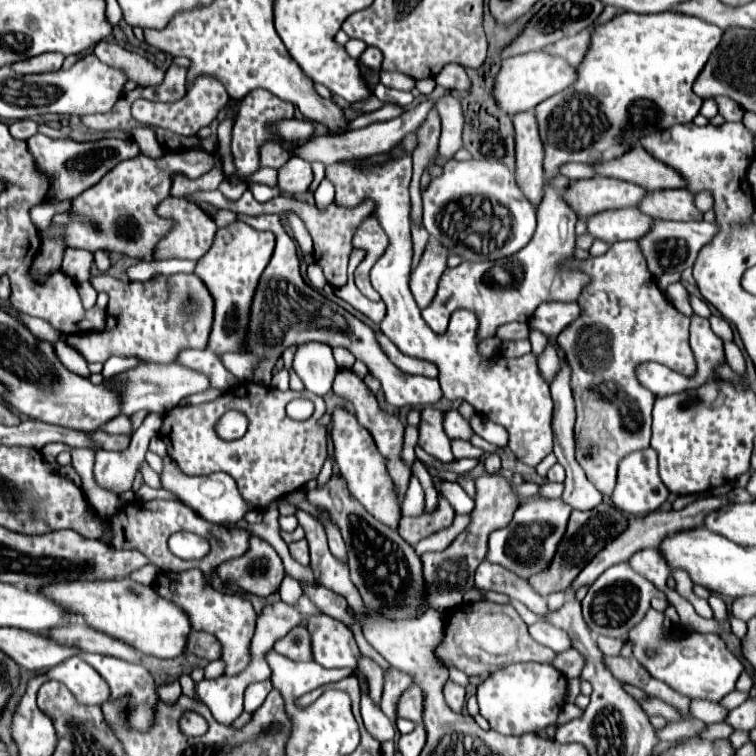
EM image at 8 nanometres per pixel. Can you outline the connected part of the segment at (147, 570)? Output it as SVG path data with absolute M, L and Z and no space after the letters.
M148 563L148 565L144 565L144 567L136 569L136 571L132 571L128 577L130 577L132 581L144 583L144 585L152 585L152 581L156 579L158 573L160 573L160 569L156 569L152 563Z

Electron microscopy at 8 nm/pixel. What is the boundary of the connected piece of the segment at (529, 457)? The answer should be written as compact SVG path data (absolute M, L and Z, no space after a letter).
M400 155L396 159L384 161L380 165L350 165L348 161L338 161L326 167L326 177L336 187L334 203L346 209L358 207L362 201L370 199L374 203L374 217L388 235L388 247L384 255L372 267L370 279L374 289L382 295L388 307L384 321L380 323L382 333L406 355L428 359L438 365L440 387L450 401L468 401L476 413L488 415L490 421L502 425L508 431L510 451L526 465L536 467L548 453L552 453L552 399L548 383L542 379L536 357L524 355L518 359L506 359L494 355L490 359L480 357L476 347L476 315L470 311L456 311L452 315L450 327L444 335L434 335L430 327L420 317L420 309L408 287L410 265L412 265L412 235L410 235L410 195L408 185L412 177L412 159Z

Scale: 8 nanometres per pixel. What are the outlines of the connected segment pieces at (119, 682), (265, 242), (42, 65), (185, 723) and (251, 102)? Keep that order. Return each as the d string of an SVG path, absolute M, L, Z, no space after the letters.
M82 651L80 657L82 657L86 663L90 663L90 665L104 677L104 681L110 685L112 699L118 699L118 697L122 697L124 693L130 695L130 725L132 725L134 729L146 731L148 723L150 723L152 717L154 717L154 705L158 703L158 695L156 695L156 689L154 689L152 675L150 675L140 663L128 663L128 661L110 657L110 655L84 653L84 651Z
M234 221L224 229L218 229L214 235L214 243L210 251L196 263L194 273L202 279L202 283L208 287L212 299L214 299L214 333L208 339L208 349L184 349L176 363L184 365L188 369L194 369L208 377L210 389L228 391L232 383L232 373L220 363L218 355L232 351L240 353L244 349L244 333L248 327L248 315L250 315L250 299L254 297L258 279L262 271L266 269L270 257L274 251L274 233L272 231L258 231L250 227L244 221Z
M42 53L24 61L16 61L10 67L14 67L16 73L50 73L58 71L62 67L64 55L60 53Z
M187 711L180 717L180 731L188 737L204 735L208 731L208 723L206 723L204 717L196 712Z
M254 89L246 95L246 99L242 99L238 103L238 117L236 117L234 131L232 131L232 153L234 153L234 163L236 163L240 177L246 177L246 175L258 171L258 167L260 167L258 165L258 149L262 143L274 139L268 133L266 125L274 123L278 119L290 119L290 117L294 117L294 105L278 99L276 95L272 95L266 89Z

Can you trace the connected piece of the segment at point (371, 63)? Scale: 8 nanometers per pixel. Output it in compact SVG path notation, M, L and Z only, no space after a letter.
M366 47L366 51L360 55L360 63L370 69L380 69L382 65L382 53L376 47Z

